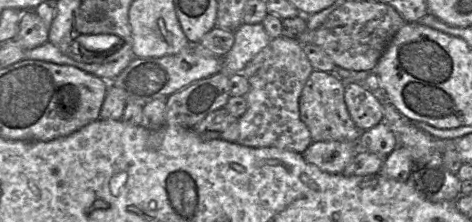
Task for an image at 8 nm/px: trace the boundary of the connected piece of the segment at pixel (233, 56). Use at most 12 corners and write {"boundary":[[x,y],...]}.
{"boundary":[[262,23],[241,24],[222,73],[241,73],[271,41]]}

